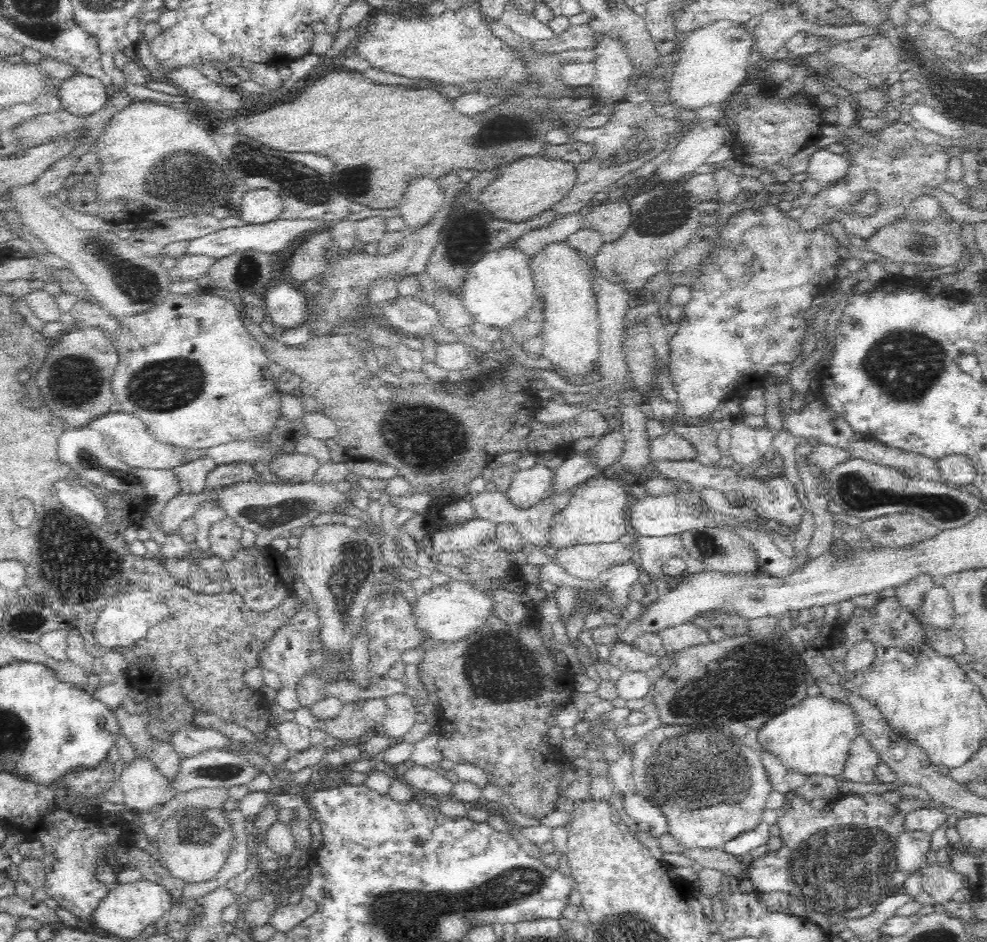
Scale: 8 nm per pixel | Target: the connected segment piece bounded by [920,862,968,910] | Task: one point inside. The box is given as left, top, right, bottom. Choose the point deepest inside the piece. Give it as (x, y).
(938, 880)

